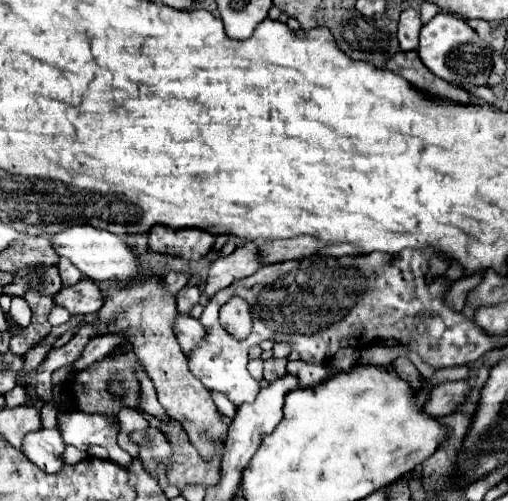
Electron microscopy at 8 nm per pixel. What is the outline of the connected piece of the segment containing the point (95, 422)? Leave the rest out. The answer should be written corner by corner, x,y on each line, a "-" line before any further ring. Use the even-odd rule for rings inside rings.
61,412
59,414
59,430
63,434
65,444
71,444
83,452
89,450
89,446
99,444
107,448
109,460
127,466
129,456
125,450
117,446
117,434
119,434
119,420
111,422
111,418
103,418
103,414
85,414
85,412

